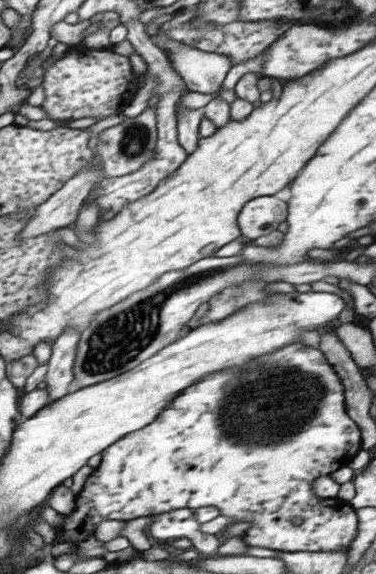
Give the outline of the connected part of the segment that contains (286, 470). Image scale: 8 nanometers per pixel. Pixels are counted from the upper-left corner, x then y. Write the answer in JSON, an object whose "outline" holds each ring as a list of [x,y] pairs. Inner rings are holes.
{"outline":[[[300,342],[289,344],[287,348],[279,348],[279,352],[271,352],[259,358],[253,358],[249,364],[245,364],[243,372],[237,376],[237,368],[225,368],[219,372],[211,372],[211,376],[203,376],[203,380],[197,380],[195,384],[183,388],[183,392],[179,392],[179,396],[175,396],[175,400],[171,399],[171,404],[167,403],[167,408],[163,407],[163,416],[159,416],[159,420],[155,420],[155,424],[147,424],[143,427],[143,432],[131,432],[131,436],[123,435],[118,442],[111,444],[104,452],[101,453],[102,458],[99,466],[91,472],[82,486],[81,490],[75,495],[73,512],[65,515],[65,520],[55,530],[56,543],[68,542],[77,546],[78,542],[85,540],[93,532],[93,528],[97,526],[97,522],[101,520],[131,520],[131,518],[139,518],[139,516],[149,516],[149,514],[159,514],[159,512],[167,512],[167,510],[177,510],[177,508],[199,508],[207,506],[215,506],[219,510],[221,516],[229,516],[233,522],[247,522],[249,527],[242,533],[243,544],[245,546],[259,546],[259,548],[269,548],[269,550],[278,550],[280,552],[329,552],[337,551],[337,549],[349,548],[349,543],[354,542],[357,531],[355,530],[355,512],[349,506],[337,506],[339,499],[321,498],[311,489],[311,482],[318,476],[328,475],[330,472],[337,470],[351,462],[351,459],[357,450],[359,450],[359,428],[355,420],[349,420],[349,413],[345,407],[345,388],[343,382],[340,381],[335,369],[323,356],[323,352],[317,347],[303,345]],[[213,382],[219,382],[217,386],[213,386]],[[292,518],[301,519],[300,524],[291,523]]]}

